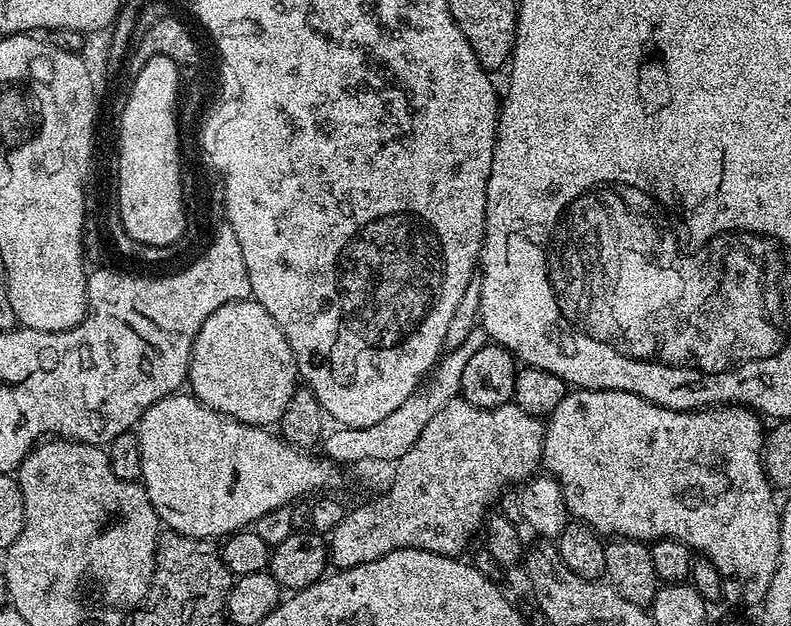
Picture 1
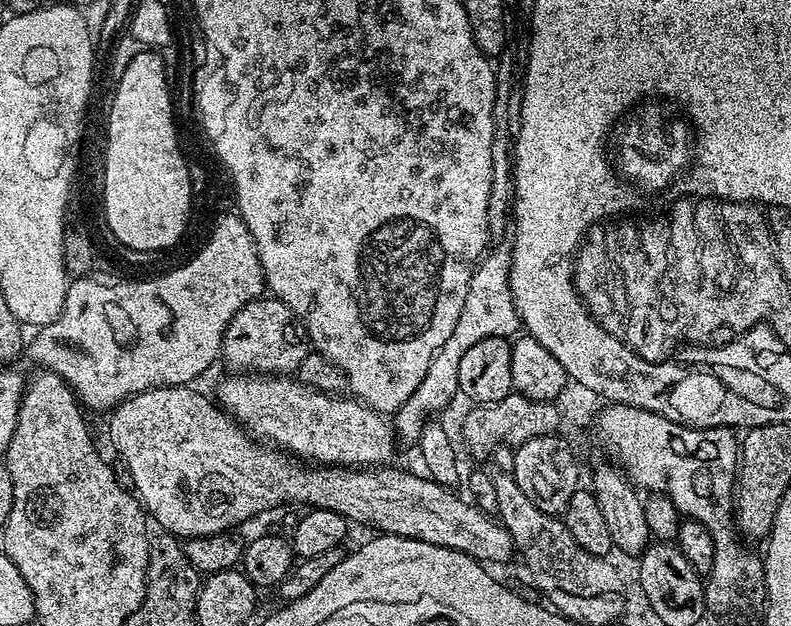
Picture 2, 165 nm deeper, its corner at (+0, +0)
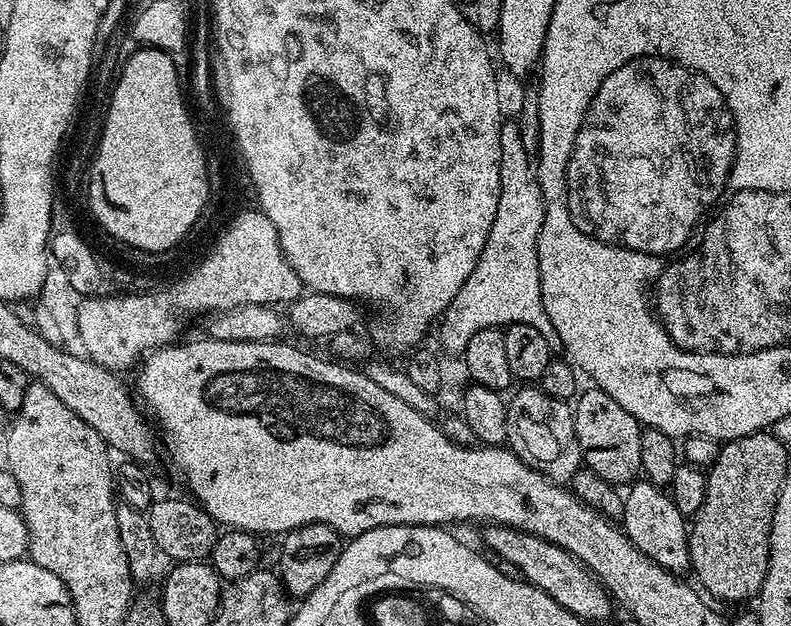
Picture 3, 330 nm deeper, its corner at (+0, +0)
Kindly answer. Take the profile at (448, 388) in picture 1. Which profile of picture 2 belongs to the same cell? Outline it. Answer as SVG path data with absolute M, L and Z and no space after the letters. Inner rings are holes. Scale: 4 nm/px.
M504 242L497 243L496 246L497 248L493 247L472 271L470 290L466 290L466 303L462 305L462 314L458 314L458 323L454 325L450 338L446 338L446 342L442 342L442 346L434 354L430 366L426 369L426 378L418 382L418 390L414 390L414 394L410 394L410 398L406 398L404 405L394 414L394 432L401 441L404 439L406 443L415 445L419 441L423 427L437 415L435 412L447 409L452 404L460 390L458 362L462 362L470 346L482 342L482 338L512 338L521 331L520 315L514 306L508 281L512 250Z

